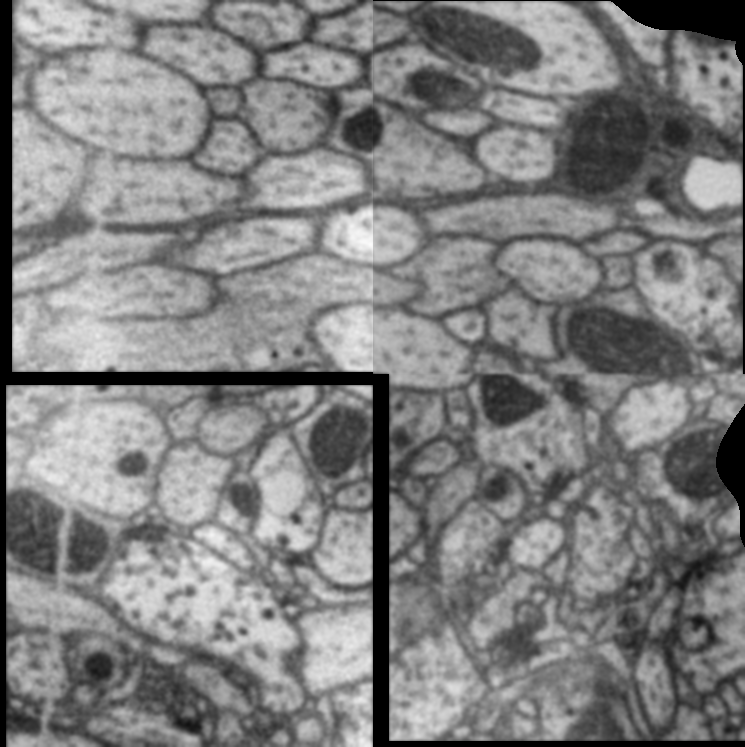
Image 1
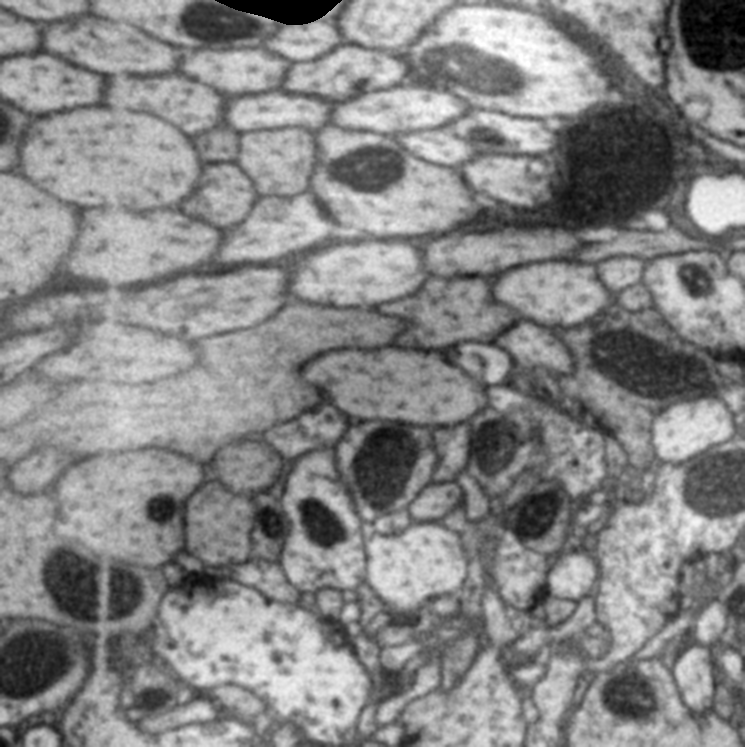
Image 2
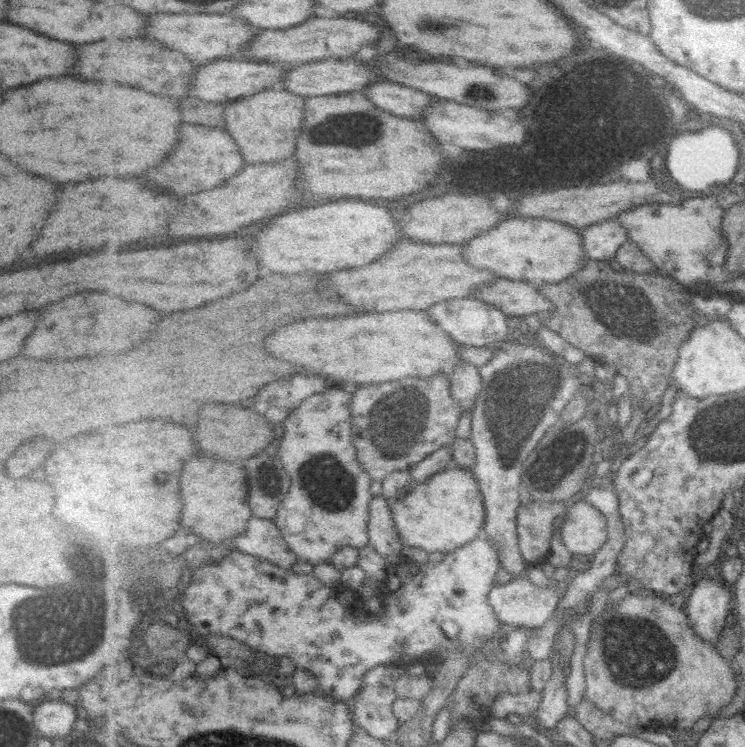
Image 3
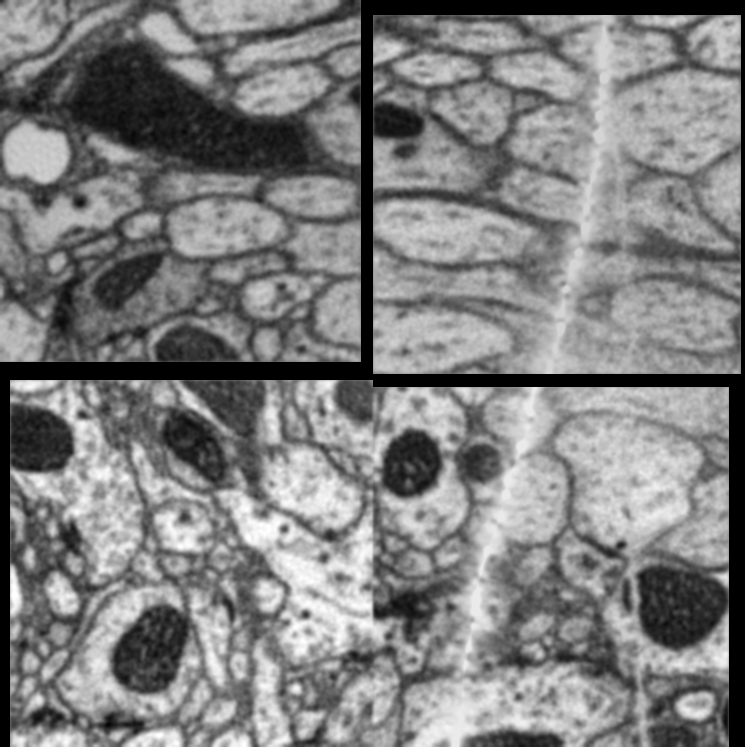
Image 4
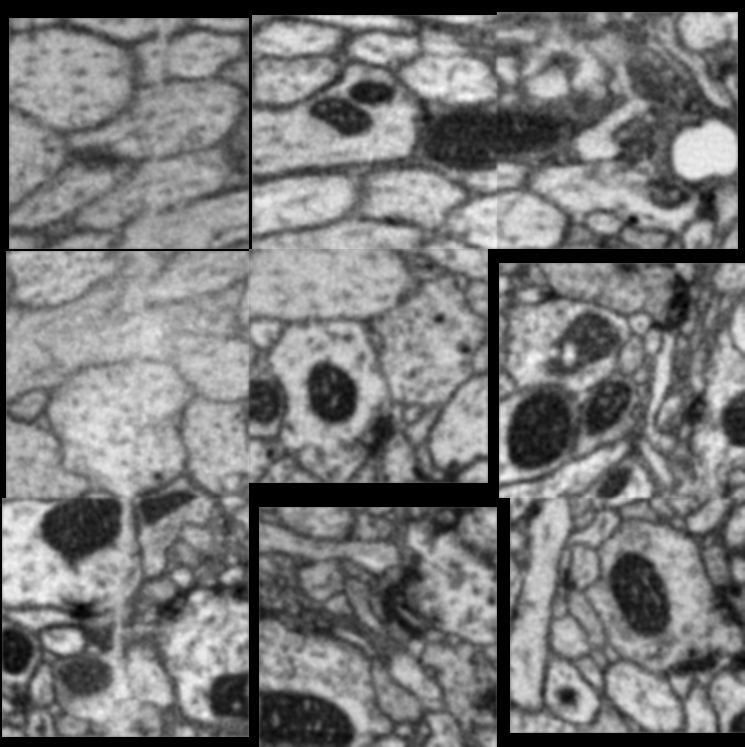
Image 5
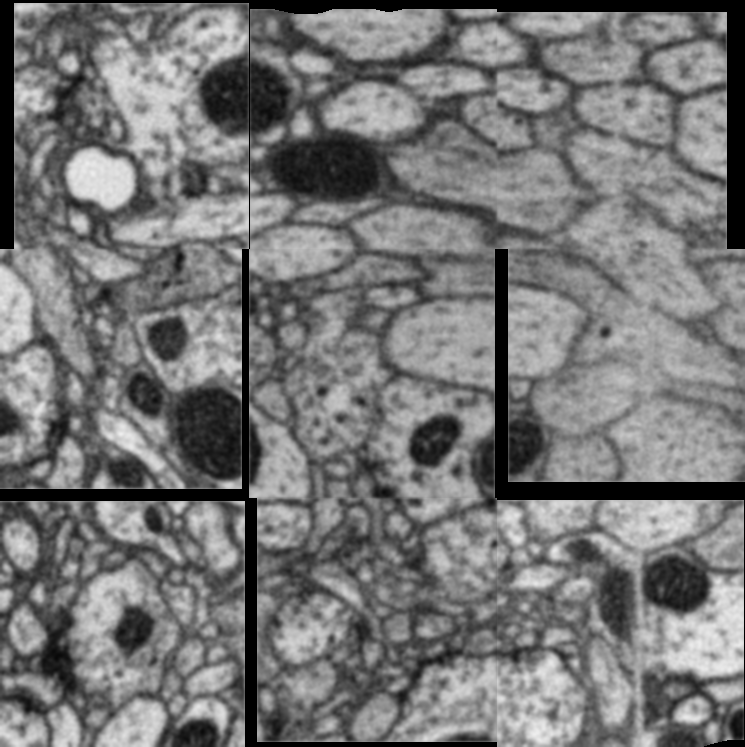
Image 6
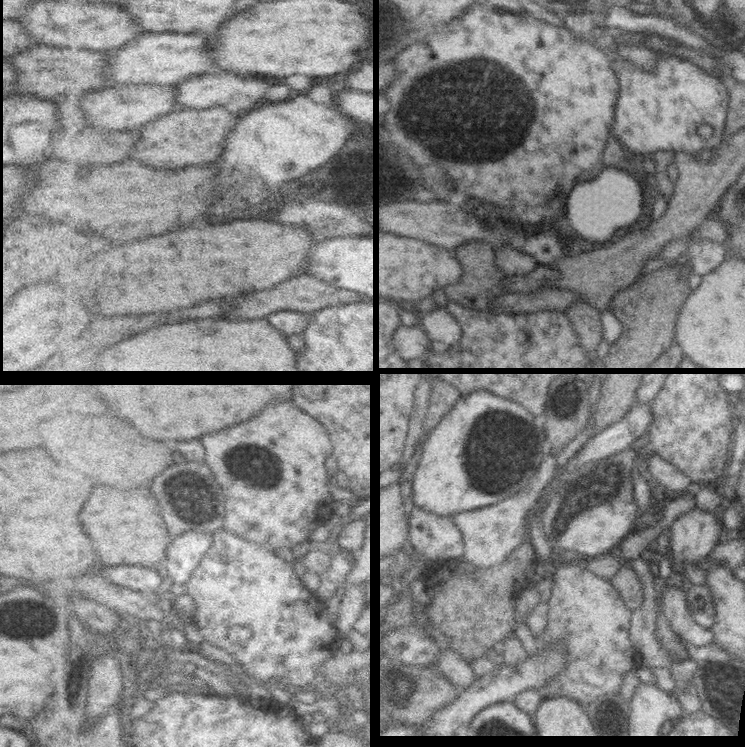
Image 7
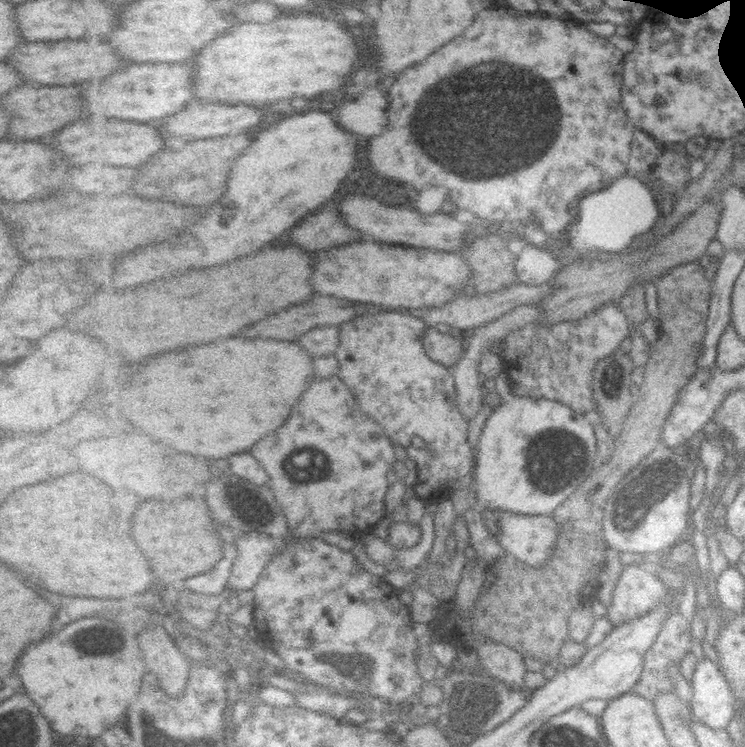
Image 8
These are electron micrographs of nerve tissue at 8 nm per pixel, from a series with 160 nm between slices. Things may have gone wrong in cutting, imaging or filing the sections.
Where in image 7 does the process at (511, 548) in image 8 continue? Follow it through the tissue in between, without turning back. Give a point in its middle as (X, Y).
(491, 534)

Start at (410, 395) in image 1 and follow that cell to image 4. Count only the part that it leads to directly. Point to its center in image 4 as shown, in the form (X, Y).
(266, 341)

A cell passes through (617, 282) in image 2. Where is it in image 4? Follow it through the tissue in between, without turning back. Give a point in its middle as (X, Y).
(147, 222)

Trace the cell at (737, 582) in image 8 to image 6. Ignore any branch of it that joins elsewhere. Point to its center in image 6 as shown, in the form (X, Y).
(24, 632)

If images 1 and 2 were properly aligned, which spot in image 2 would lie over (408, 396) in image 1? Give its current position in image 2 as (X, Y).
(428, 438)

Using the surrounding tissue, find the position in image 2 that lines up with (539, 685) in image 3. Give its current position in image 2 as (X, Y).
(527, 729)

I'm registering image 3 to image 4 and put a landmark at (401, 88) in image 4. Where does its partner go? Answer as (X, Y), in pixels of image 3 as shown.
(327, 97)

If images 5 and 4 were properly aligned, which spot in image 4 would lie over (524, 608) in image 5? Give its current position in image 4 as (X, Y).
(274, 659)

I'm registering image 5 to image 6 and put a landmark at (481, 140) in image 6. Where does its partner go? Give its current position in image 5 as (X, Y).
(307, 99)

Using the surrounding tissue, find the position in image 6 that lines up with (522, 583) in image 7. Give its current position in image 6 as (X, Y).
(184, 571)

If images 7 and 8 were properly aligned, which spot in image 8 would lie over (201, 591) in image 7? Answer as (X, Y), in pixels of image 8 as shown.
(267, 599)

